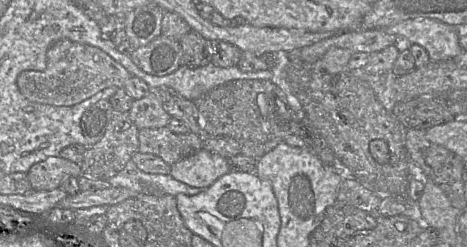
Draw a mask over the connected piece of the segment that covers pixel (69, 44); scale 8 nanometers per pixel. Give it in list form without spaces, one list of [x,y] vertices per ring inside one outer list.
[[[68,39],[55,42],[47,51],[44,71],[26,70],[20,73],[17,85],[21,94],[34,103],[53,106],[73,106],[105,88],[124,87],[131,74],[103,50]]]

